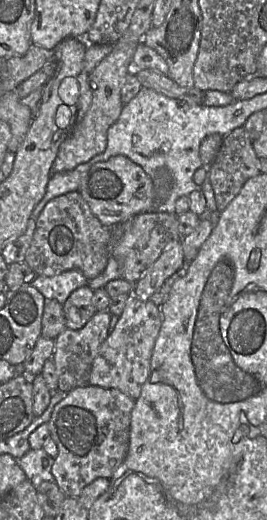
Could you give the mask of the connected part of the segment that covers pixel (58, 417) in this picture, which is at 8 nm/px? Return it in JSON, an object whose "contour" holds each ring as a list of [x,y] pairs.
{"contour":[[[76,387],[53,409],[48,421],[50,437],[58,447],[52,475],[66,497],[77,496],[97,478],[111,479],[123,463],[130,441],[135,400],[113,388]]]}

